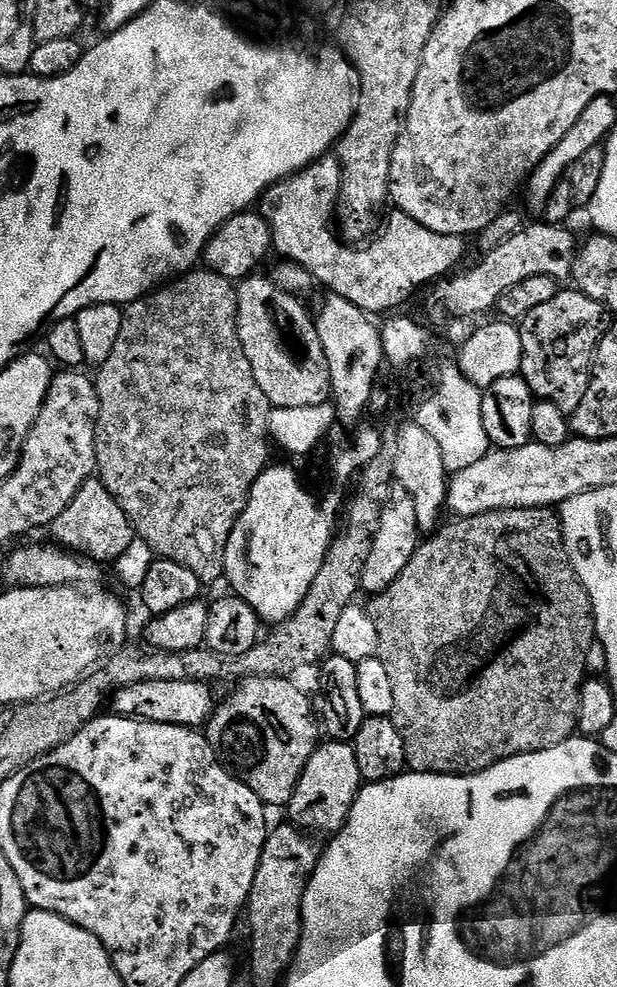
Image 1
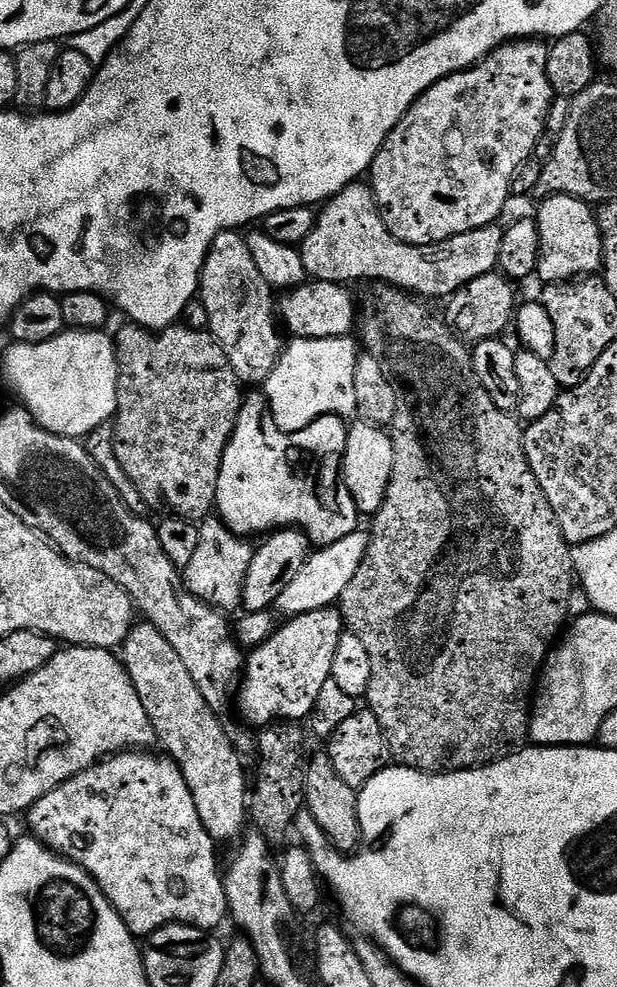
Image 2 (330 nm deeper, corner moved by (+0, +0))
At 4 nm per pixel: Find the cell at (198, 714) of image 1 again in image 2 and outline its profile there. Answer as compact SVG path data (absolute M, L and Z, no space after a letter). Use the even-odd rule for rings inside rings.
M335 607L314 610L313 612L302 614L301 616L291 617L291 619L289 619L285 624L288 625L286 625L281 632L280 629L273 631L272 635L269 636L264 643L255 645L255 647L253 647L246 656L246 663L242 673L242 683L238 688L238 697L240 696L240 712L242 715L244 715L245 721L243 720L243 723L256 730L263 730L267 728L268 725L275 724L277 722L304 722L311 717L314 706L318 702L318 694L322 690L322 686L326 686L326 682L332 678L334 653L338 651L338 642L340 641L340 637L343 636L346 631L344 617L340 615L339 611L337 611Z

